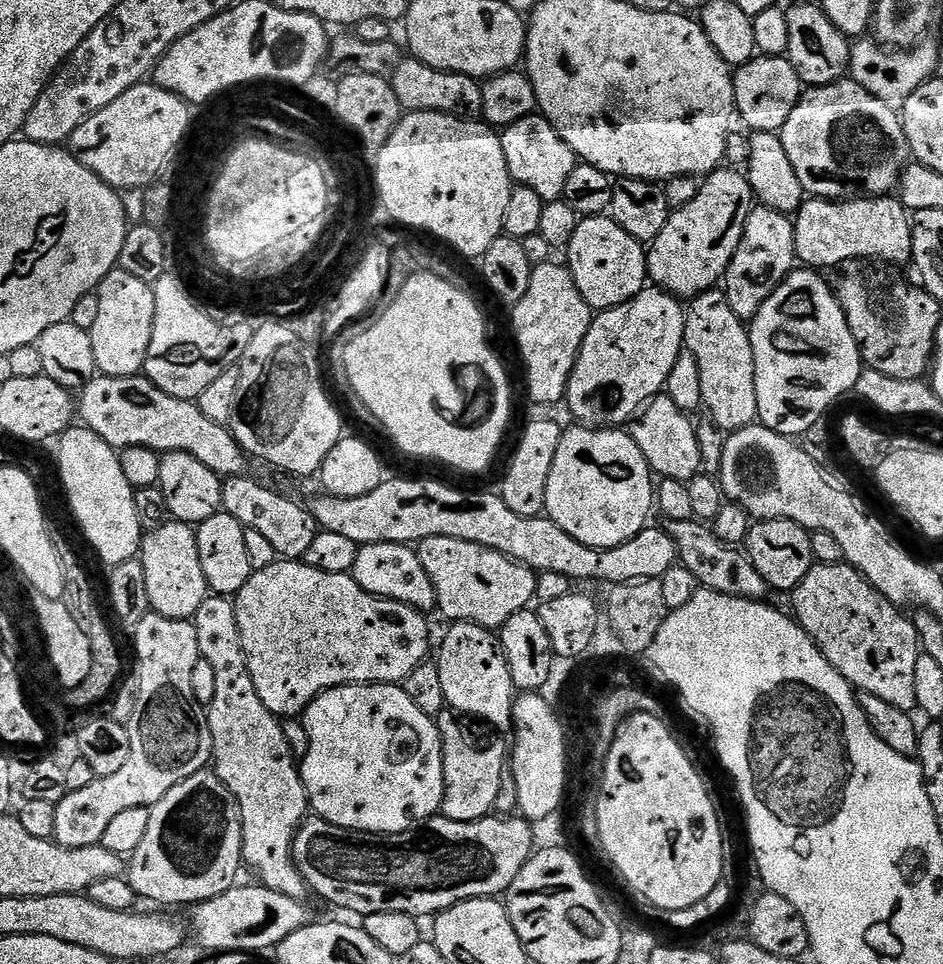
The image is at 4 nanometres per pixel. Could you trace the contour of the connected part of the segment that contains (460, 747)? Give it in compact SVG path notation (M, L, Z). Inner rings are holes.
M446 710L438 717L438 727L442 746L444 747L444 807L442 815L447 820L454 822L474 822L483 816L493 815L498 802L498 790L502 790L502 774L510 764L510 748L504 744L475 744L464 733L464 728L459 724L457 713Z

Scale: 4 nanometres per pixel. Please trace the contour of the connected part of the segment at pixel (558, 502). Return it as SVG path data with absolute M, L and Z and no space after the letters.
M572 426L561 435L558 454L554 454L554 466L550 466L550 482L546 482L544 512L570 538L578 538L591 548L616 548L622 542L637 536L649 523L648 515L654 512L654 473L642 458L642 450L631 434L615 428L589 428Z

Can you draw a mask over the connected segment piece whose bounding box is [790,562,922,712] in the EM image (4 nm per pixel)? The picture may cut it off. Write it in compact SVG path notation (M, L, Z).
M847 562L842 564L815 563L812 565L810 574L806 574L806 578L802 578L802 582L790 593L790 600L792 600L793 609L791 608L791 611L794 613L796 623L820 647L821 654L828 659L830 666L834 666L834 670L838 670L838 674L842 674L842 678L846 678L853 689L865 692L866 694L874 694L874 698L882 698L886 702L890 702L890 706L898 706L898 710L902 710L903 712L912 712L916 708L914 678L917 673L918 658L922 655L922 645L920 635L916 632L916 625L909 617L908 620L904 617L907 615L897 605L888 601L878 590L874 590L872 583L862 575L858 568L852 567Z

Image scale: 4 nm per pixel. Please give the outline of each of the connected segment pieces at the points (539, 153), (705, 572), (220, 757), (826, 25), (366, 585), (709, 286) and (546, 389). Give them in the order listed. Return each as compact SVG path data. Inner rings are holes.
M533 114L526 118L518 118L508 128L499 133L502 142L502 154L506 154L506 166L510 170L513 181L519 187L534 190L538 198L545 202L563 197L566 182L570 174L574 174L578 157L566 142L554 130L554 126L542 114Z
M695 519L669 520L665 523L664 529L675 543L679 563L694 574L701 587L724 593L730 597L750 600L763 599L765 597L763 595L769 593L768 584L758 570L754 569L747 555L721 541L709 525Z
M209 594L202 606L198 606L194 623L198 630L200 659L210 662L214 670L214 702L206 705L212 735L212 760L215 772L220 775L222 782L226 782L230 794L234 794L234 798L240 803L244 839L243 863L247 867L249 864L256 871L255 879L264 887L278 890L278 894L286 894L295 900L304 900L310 889L300 875L294 849L296 833L309 815L310 805L306 786L300 777L298 758L290 750L290 742L286 742L283 723L270 710L266 710L262 698L258 698L258 690L254 690L254 678L242 650L242 634L238 634L235 603L229 597Z
M796 4L786 11L786 26L790 33L790 46L786 58L796 67L801 85L808 88L821 88L845 79L849 71L851 47L849 37L845 36L830 22L823 7L816 4Z
M407 544L363 545L358 554L358 562L354 562L350 574L358 586L362 586L362 590L381 600L402 602L425 614L436 608L434 582L430 582L430 574L426 574L426 566L422 566L419 551L415 547Z
M721 166L703 177L694 202L675 209L662 226L662 234L650 242L648 279L657 288L677 298L695 298L713 291L723 281L730 258L742 242L746 218L752 213L754 197L743 171Z
M563 263L535 265L526 298L511 309L516 344L528 371L528 396L536 404L556 404L568 394L568 383L582 342L592 325L594 310L582 298L574 278Z

